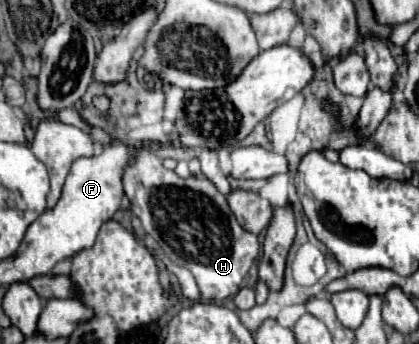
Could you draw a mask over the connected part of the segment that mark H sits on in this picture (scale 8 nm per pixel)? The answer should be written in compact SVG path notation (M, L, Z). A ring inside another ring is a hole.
M140 150L136 162L124 174L124 192L126 196L130 196L130 212L140 218L144 232L160 244L160 248L174 264L184 266L194 274L202 292L202 300L224 300L240 290L242 280L246 278L250 266L260 254L260 242L258 236L250 234L236 222L236 216L232 214L226 196L220 194L212 182L200 180L196 176L180 178L174 170L166 170L156 154Z

